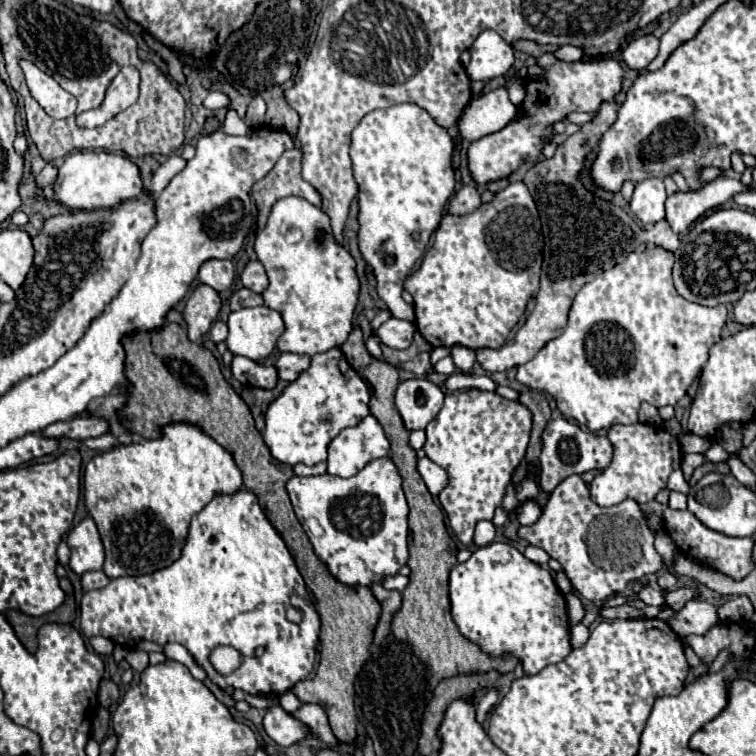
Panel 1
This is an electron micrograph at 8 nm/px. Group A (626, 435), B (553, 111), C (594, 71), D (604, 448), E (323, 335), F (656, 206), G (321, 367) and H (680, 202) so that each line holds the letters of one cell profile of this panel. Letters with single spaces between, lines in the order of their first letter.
A
B C
D
E
F
G
H

